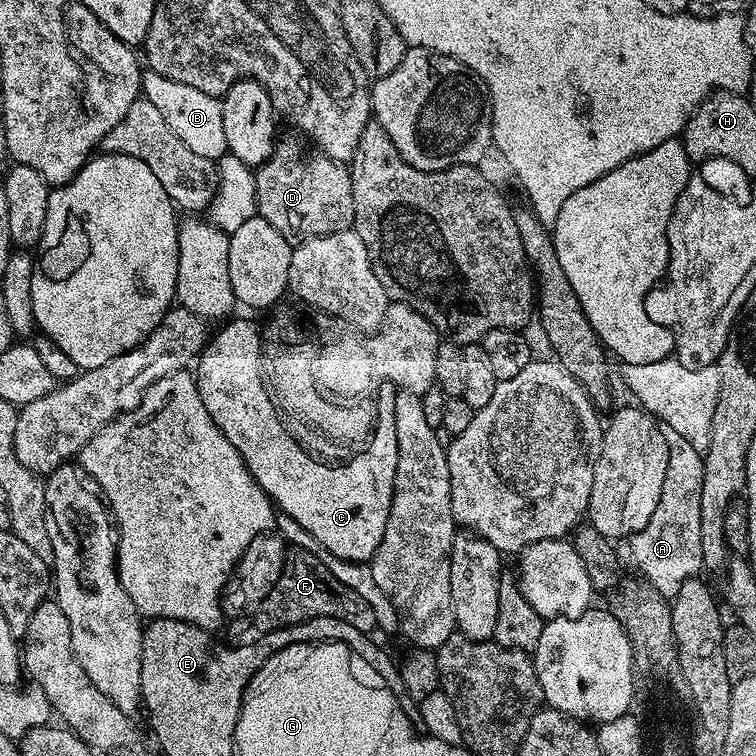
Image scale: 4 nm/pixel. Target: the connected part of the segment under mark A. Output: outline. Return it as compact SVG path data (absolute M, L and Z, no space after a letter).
M658 422L658 428L668 445L666 462L668 496L692 496L692 500L664 500L664 504L658 504L644 527L631 536L630 544L632 544L632 560L640 567L639 575L647 581L651 591L665 598L671 598L678 594L678 588L682 586L682 582L693 579L701 571L696 564L704 568L702 523L699 518L704 457L671 426Z

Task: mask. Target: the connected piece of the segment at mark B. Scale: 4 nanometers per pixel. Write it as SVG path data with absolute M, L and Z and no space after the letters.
M149 68L141 73L141 93L158 109L172 132L198 156L217 162L228 152L225 130L222 127L222 102L219 97L205 94L182 82L174 82Z

